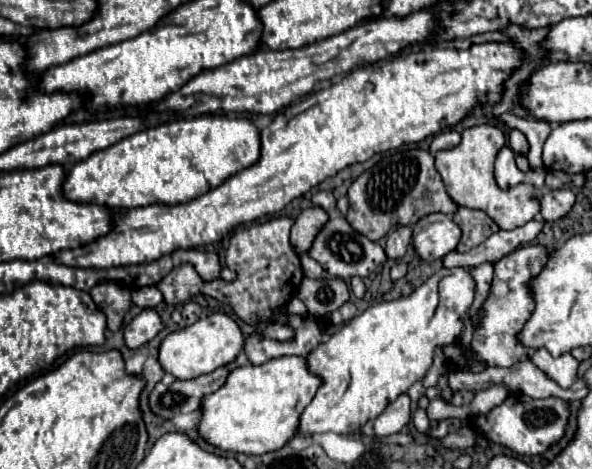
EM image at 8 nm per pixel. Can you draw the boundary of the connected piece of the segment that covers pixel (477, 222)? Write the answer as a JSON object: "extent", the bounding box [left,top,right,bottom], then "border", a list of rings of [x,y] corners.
{"extent":[454,207,498,251],"border":[[[460,207],[458,213],[454,213],[454,221],[462,229],[462,239],[458,243],[458,251],[470,251],[472,247],[480,245],[484,239],[488,239],[494,231],[498,231],[496,223],[482,211]]]}

